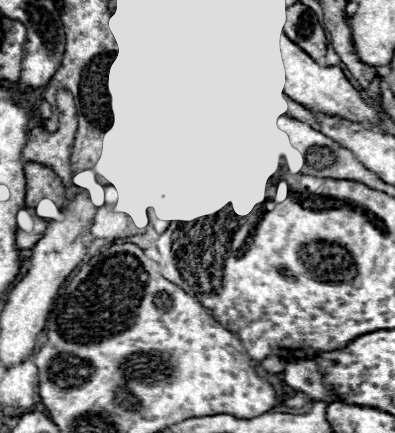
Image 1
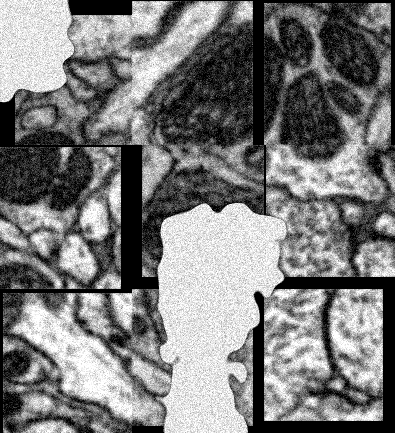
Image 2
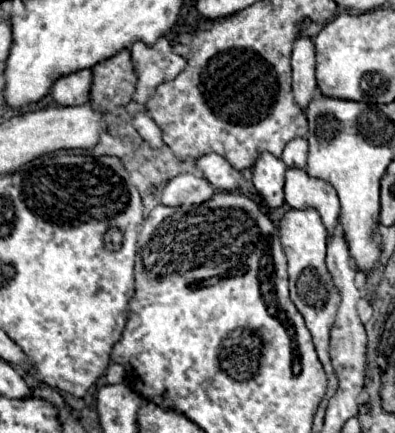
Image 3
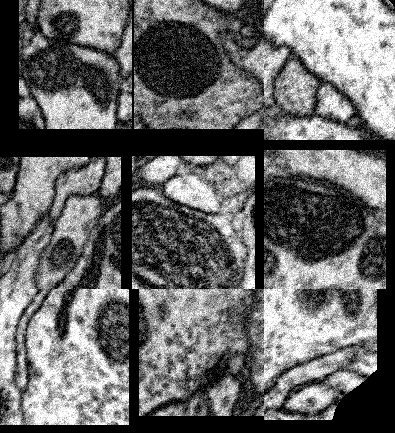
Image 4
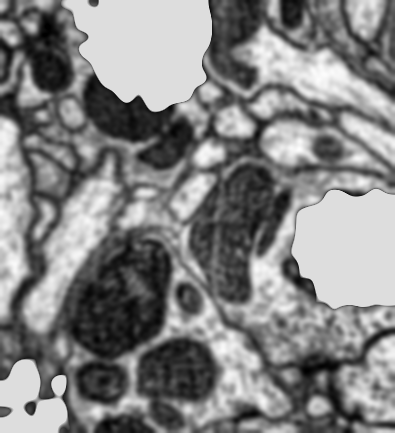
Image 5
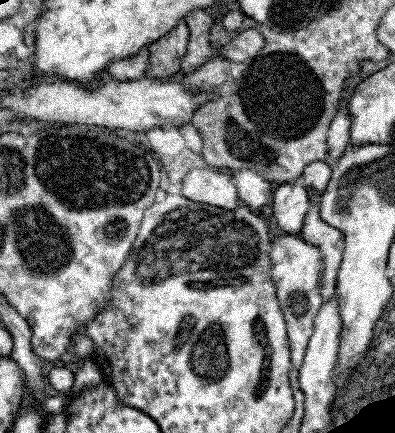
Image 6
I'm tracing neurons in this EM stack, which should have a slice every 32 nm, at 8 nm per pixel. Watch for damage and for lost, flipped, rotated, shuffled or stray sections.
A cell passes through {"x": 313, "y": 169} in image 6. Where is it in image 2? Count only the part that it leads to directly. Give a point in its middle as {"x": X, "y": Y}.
{"x": 43, "y": 241}

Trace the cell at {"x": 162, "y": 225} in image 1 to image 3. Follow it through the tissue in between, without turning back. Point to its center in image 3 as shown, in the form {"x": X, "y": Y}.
{"x": 186, "y": 189}

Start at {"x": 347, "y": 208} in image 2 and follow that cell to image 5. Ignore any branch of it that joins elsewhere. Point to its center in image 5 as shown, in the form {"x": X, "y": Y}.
{"x": 292, "y": 376}

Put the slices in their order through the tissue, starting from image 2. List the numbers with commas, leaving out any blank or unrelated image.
2, 5, 6, 1, 4, 3

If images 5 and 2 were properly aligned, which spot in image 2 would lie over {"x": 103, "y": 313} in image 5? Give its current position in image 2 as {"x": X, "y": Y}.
{"x": 236, "y": 66}

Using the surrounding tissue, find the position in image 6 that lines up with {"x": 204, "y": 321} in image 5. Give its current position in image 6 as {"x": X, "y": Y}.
{"x": 100, "y": 254}

